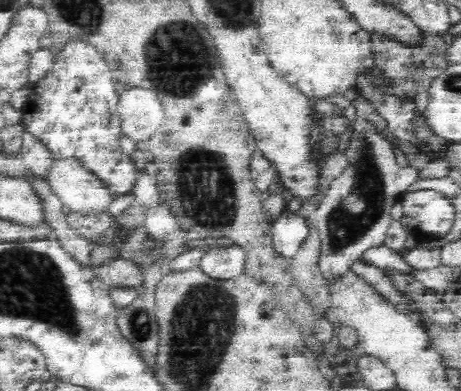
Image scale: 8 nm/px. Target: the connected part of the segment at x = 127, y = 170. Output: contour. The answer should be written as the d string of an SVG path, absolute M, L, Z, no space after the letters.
M73 39L65 43L63 50L56 54L53 66L32 87L29 100L22 106L21 123L37 140L41 141L54 159L75 158L97 179L114 200L125 196L135 188L141 170L133 165L133 159L119 147L121 119L117 115L119 92L113 78L113 71L97 49L88 42Z

